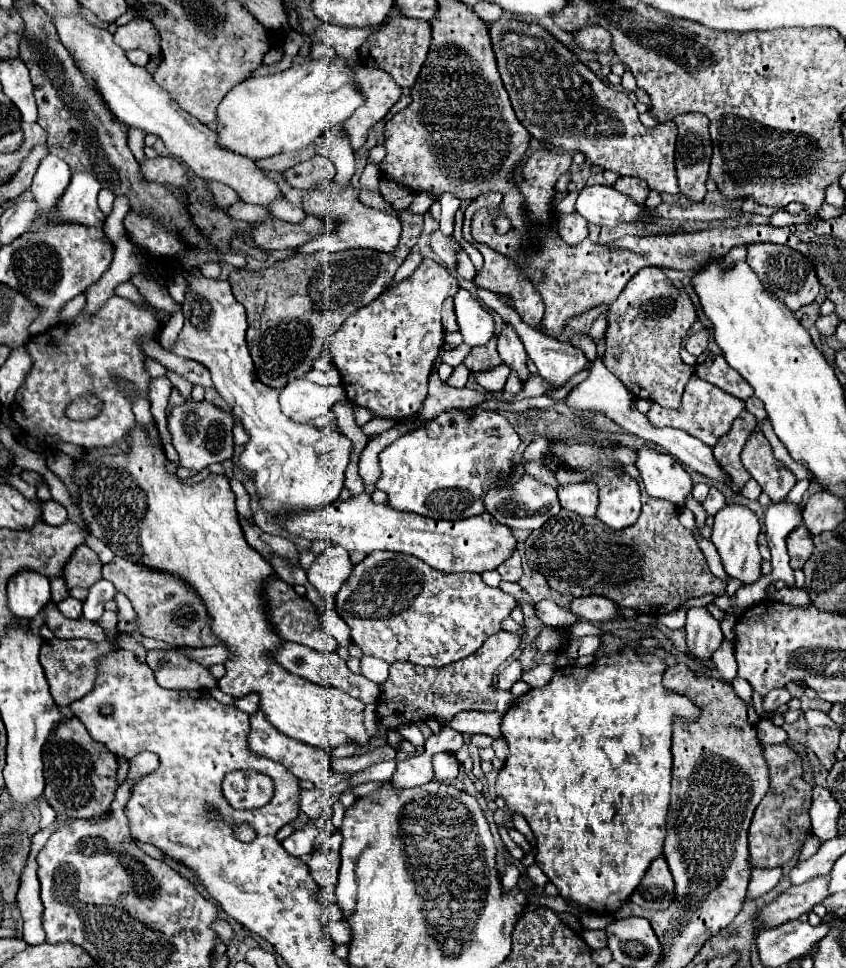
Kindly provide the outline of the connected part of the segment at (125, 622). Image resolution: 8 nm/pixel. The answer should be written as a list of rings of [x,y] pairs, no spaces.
[[[116,592],[116,596],[114,596],[114,602],[118,604],[118,630],[121,633],[130,633],[136,631],[136,613],[132,612],[130,600],[128,600],[124,594]]]

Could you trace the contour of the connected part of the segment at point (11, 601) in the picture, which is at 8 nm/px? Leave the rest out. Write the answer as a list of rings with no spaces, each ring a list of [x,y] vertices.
[[[22,572],[8,582],[8,610],[16,618],[34,618],[50,602],[50,582],[38,572]]]

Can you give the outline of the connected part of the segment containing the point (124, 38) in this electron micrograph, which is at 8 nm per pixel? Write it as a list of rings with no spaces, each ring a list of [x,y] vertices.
[[[134,18],[132,22],[120,26],[114,32],[114,42],[122,50],[144,50],[150,56],[160,54],[160,40],[158,40],[158,30],[150,20],[140,20]]]

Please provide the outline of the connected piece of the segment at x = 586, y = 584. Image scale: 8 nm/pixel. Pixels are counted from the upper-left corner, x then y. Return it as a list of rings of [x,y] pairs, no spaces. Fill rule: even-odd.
[[[650,498],[642,506],[642,514],[638,522],[634,526],[628,526],[616,532],[616,530],[610,530],[606,524],[602,524],[598,518],[582,518],[582,516],[576,516],[574,512],[560,510],[560,514],[552,516],[548,524],[530,532],[530,536],[526,538],[526,544],[524,544],[526,564],[530,566],[530,570],[540,572],[548,580],[550,588],[560,594],[572,594],[574,598],[590,596],[590,594],[608,596],[610,600],[616,600],[620,606],[632,608],[638,614],[648,610],[672,612],[680,608],[682,604],[686,604],[688,600],[700,598],[706,594],[722,596],[726,592],[728,578],[722,580],[710,572],[694,540],[694,534],[678,522],[676,514],[678,510],[674,504],[668,504],[666,500]]]

